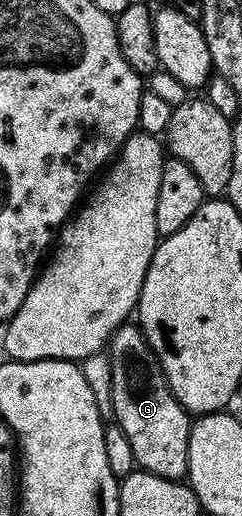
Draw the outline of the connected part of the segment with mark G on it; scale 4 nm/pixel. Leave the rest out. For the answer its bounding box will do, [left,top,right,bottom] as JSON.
[107,323,192,482]

